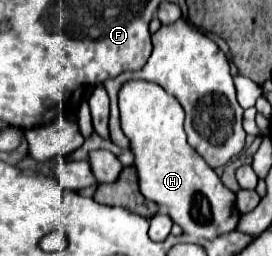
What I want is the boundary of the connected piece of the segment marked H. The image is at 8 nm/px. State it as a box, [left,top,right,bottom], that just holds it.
[120,81,238,239]

